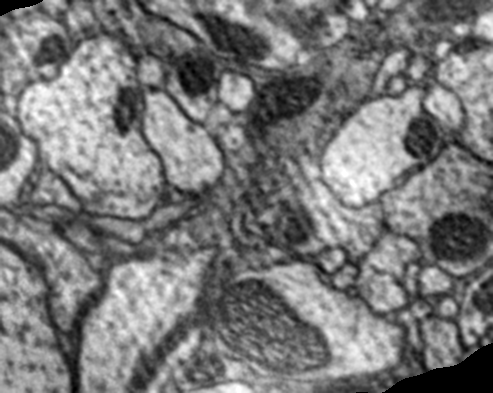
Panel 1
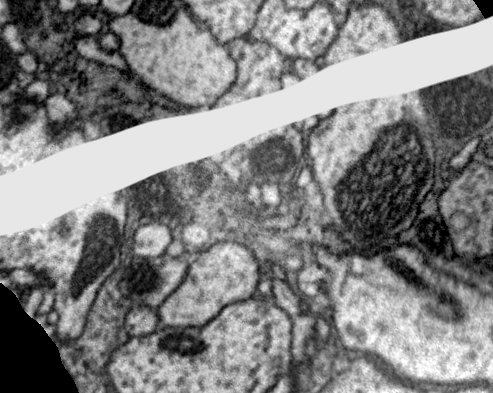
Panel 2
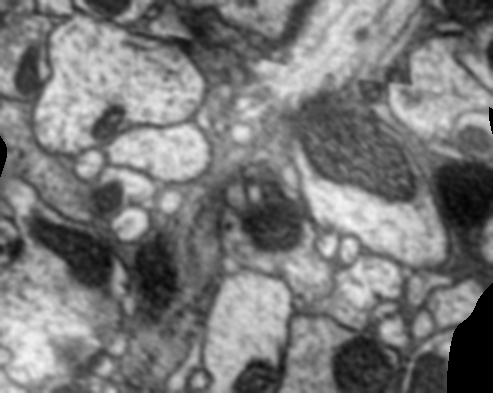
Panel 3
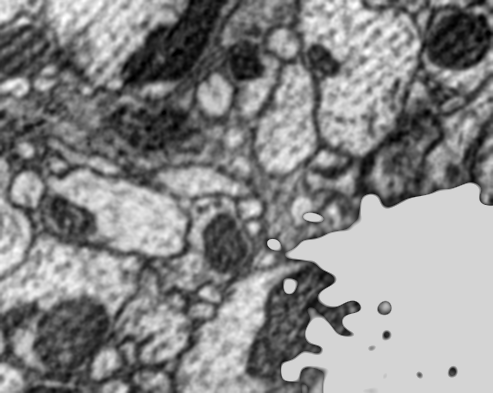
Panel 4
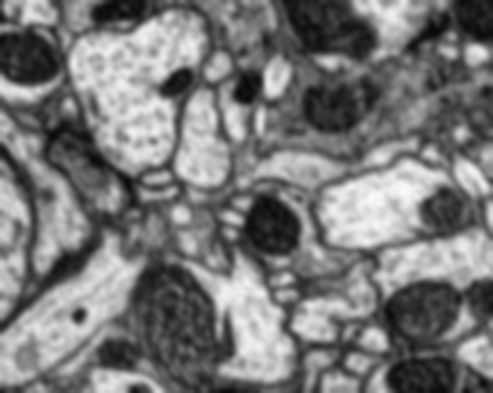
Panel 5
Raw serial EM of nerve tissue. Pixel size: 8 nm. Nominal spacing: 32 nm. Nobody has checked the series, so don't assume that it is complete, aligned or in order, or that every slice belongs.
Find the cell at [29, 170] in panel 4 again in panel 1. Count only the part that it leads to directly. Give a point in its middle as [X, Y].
[444, 105]

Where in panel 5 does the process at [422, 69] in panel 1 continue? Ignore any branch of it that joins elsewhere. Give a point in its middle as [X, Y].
[467, 133]

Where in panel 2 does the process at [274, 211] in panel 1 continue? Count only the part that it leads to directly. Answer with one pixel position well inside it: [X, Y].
[272, 195]

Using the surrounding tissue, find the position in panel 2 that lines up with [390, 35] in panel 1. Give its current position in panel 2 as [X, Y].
[60, 55]

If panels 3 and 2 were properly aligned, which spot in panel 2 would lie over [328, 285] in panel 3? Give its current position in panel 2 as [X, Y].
[271, 52]

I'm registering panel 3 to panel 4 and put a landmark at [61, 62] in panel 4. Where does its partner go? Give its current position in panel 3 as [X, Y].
[87, 373]

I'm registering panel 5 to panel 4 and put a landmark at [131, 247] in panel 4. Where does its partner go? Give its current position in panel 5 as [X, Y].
[390, 239]

